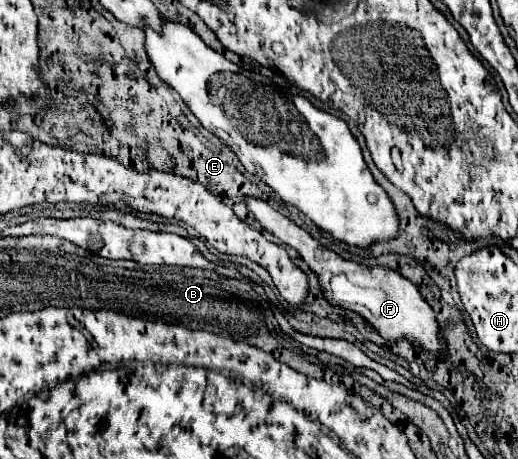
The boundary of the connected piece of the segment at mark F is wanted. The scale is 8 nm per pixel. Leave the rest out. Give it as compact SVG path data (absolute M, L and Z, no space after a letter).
M246 196L244 200L248 206L248 212L262 224L262 228L272 232L284 244L292 246L302 256L302 260L320 276L324 296L330 304L342 306L346 310L360 314L388 340L408 338L416 346L422 346L424 350L444 352L444 340L440 336L440 328L434 318L434 312L426 304L426 300L420 296L418 288L412 282L408 282L408 278L404 278L402 274L398 274L396 270L386 268L386 266L370 268L370 266L364 266L364 264L358 264L352 260L344 260L330 248L318 244L308 232L304 232L292 220L288 220L280 212L272 210L264 200L252 198L252 196Z

